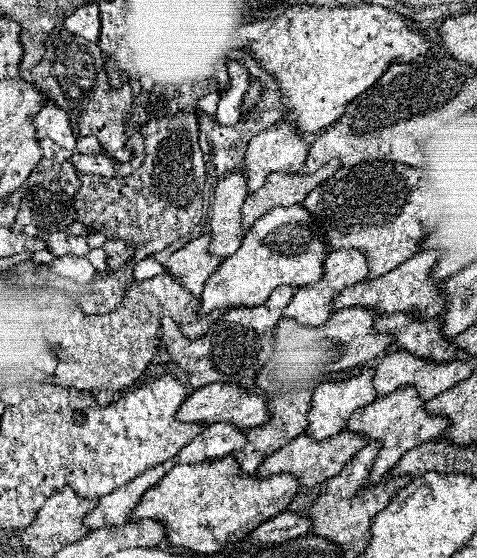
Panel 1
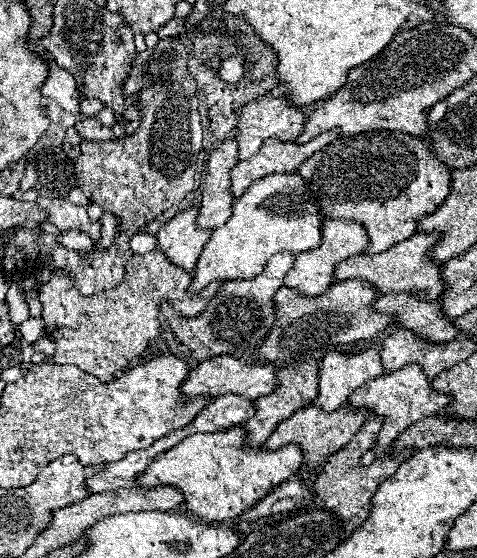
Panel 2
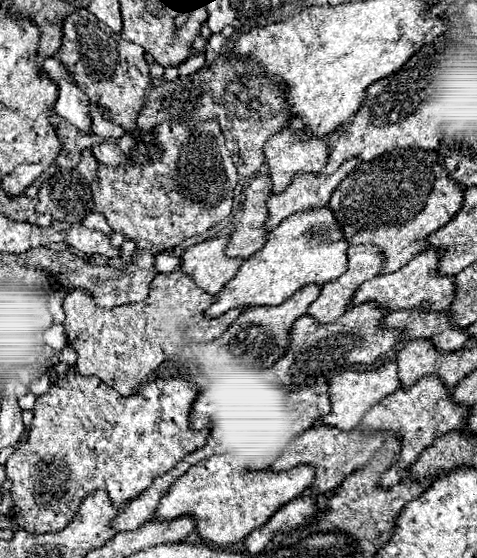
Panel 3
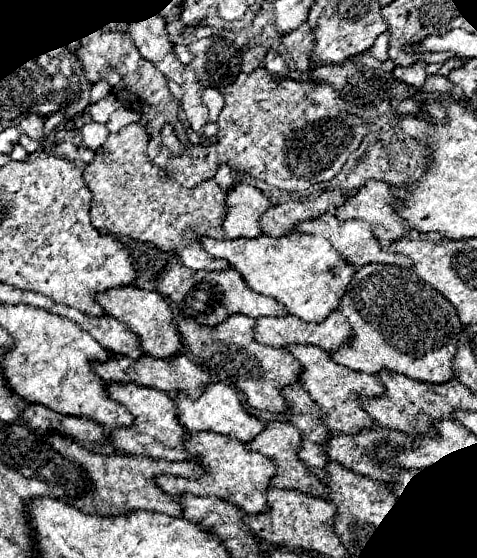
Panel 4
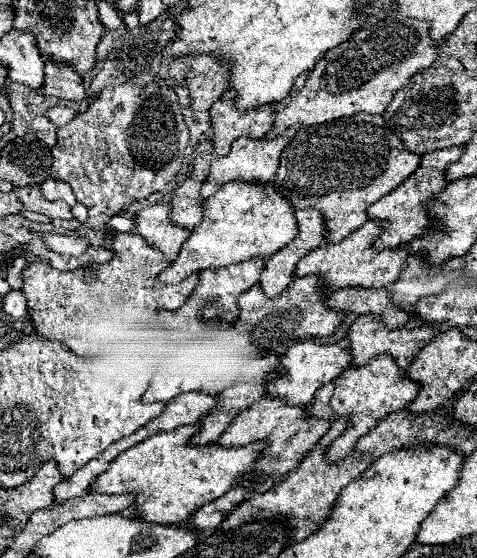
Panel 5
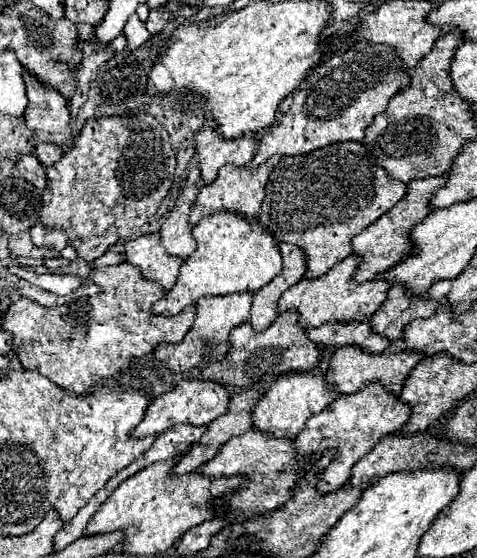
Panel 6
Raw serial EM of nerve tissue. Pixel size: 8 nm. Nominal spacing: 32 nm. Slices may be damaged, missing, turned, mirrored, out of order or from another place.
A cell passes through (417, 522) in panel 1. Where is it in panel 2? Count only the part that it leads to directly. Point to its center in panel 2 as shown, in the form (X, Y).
(414, 510)

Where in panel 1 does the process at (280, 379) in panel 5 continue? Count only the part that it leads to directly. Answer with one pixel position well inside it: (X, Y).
(334, 401)

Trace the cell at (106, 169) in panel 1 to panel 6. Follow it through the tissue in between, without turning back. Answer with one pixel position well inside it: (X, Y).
(48, 155)

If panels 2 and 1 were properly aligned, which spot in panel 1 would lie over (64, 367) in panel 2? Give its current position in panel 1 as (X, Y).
(64, 387)

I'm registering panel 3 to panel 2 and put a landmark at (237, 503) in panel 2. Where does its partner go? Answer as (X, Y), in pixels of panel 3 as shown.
(250, 521)

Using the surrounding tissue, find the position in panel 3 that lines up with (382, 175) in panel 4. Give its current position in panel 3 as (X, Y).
(260, 137)

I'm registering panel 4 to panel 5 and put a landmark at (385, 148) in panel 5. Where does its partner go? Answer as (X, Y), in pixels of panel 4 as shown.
(437, 343)

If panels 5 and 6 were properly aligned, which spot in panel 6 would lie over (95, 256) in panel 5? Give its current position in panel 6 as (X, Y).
(87, 291)

